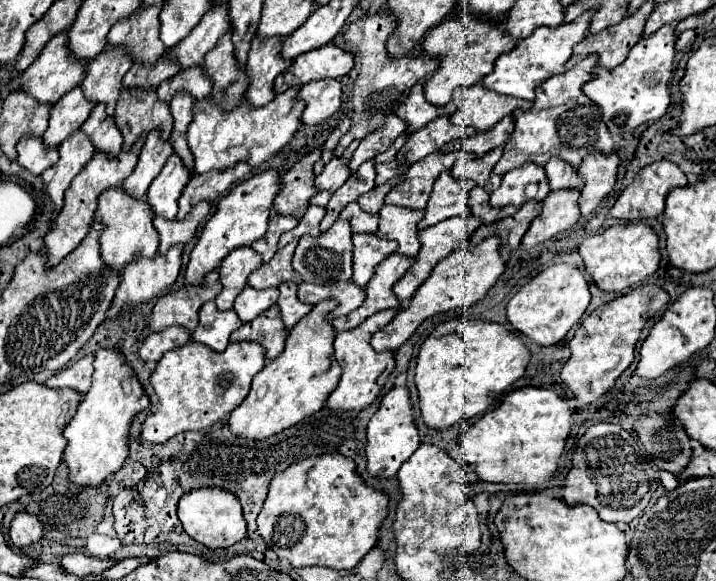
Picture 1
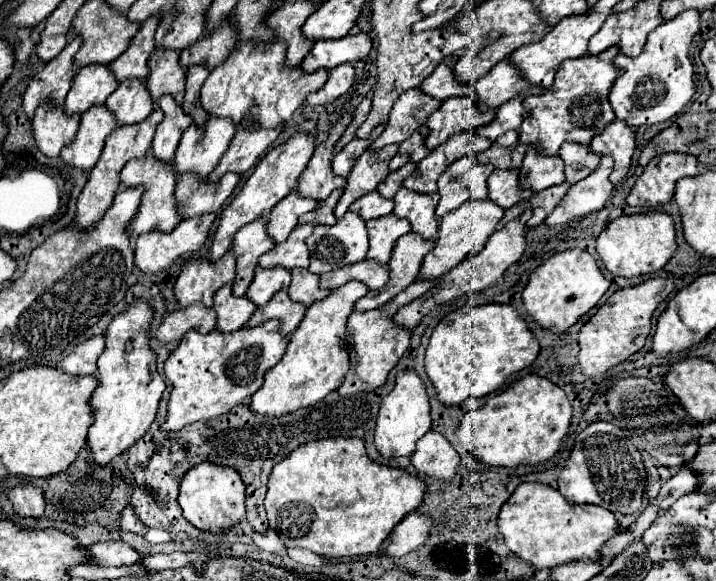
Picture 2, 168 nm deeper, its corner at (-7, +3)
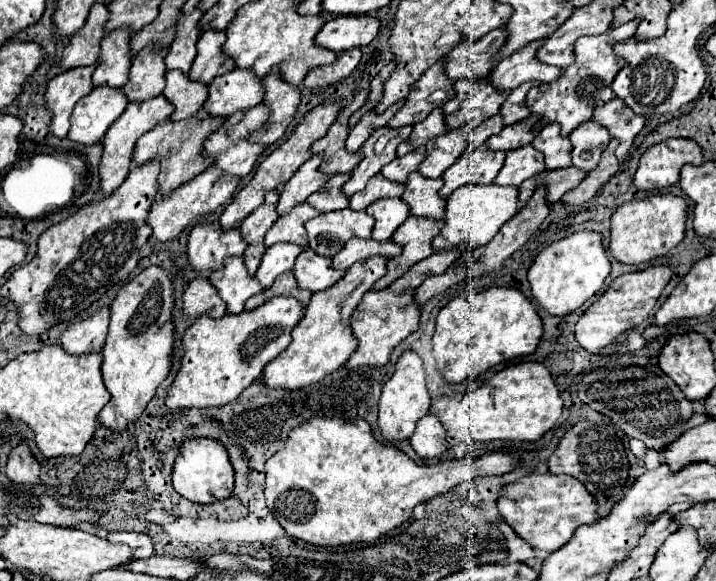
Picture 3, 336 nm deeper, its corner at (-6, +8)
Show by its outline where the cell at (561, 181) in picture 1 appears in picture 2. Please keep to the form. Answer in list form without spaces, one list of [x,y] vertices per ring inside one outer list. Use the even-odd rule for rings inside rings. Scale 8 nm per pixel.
[[[564,143],[558,155],[564,161],[564,175],[566,175],[566,183],[570,185],[588,177],[600,163],[600,157],[594,155],[590,147],[576,143]]]

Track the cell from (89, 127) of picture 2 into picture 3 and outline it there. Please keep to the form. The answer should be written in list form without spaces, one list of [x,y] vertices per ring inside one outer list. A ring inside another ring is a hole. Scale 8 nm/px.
[[[95,86],[93,92],[75,106],[67,138],[77,144],[95,144],[103,140],[107,128],[125,112],[129,104],[125,98],[121,88]]]

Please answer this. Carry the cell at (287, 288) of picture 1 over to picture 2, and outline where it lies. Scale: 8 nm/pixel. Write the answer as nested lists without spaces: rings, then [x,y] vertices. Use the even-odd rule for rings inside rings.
[[[292,269],[292,283],[288,287],[288,295],[292,301],[310,307],[316,301],[328,297],[328,289],[318,287],[318,275],[310,273],[308,269]]]

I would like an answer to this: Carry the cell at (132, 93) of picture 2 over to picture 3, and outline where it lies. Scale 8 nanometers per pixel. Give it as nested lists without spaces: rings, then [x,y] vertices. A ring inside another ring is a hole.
[[[169,46],[145,48],[133,58],[131,78],[123,86],[127,100],[143,102],[153,96],[159,96],[165,88],[165,54]]]

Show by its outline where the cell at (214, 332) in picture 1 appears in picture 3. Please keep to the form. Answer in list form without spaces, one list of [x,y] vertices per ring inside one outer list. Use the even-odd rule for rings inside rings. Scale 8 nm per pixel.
[[[235,256],[219,268],[219,272],[213,272],[209,276],[213,286],[219,290],[223,300],[227,302],[227,310],[231,314],[243,312],[243,304],[247,298],[259,294],[263,288],[259,280],[247,274],[247,268],[243,264],[243,256]]]

